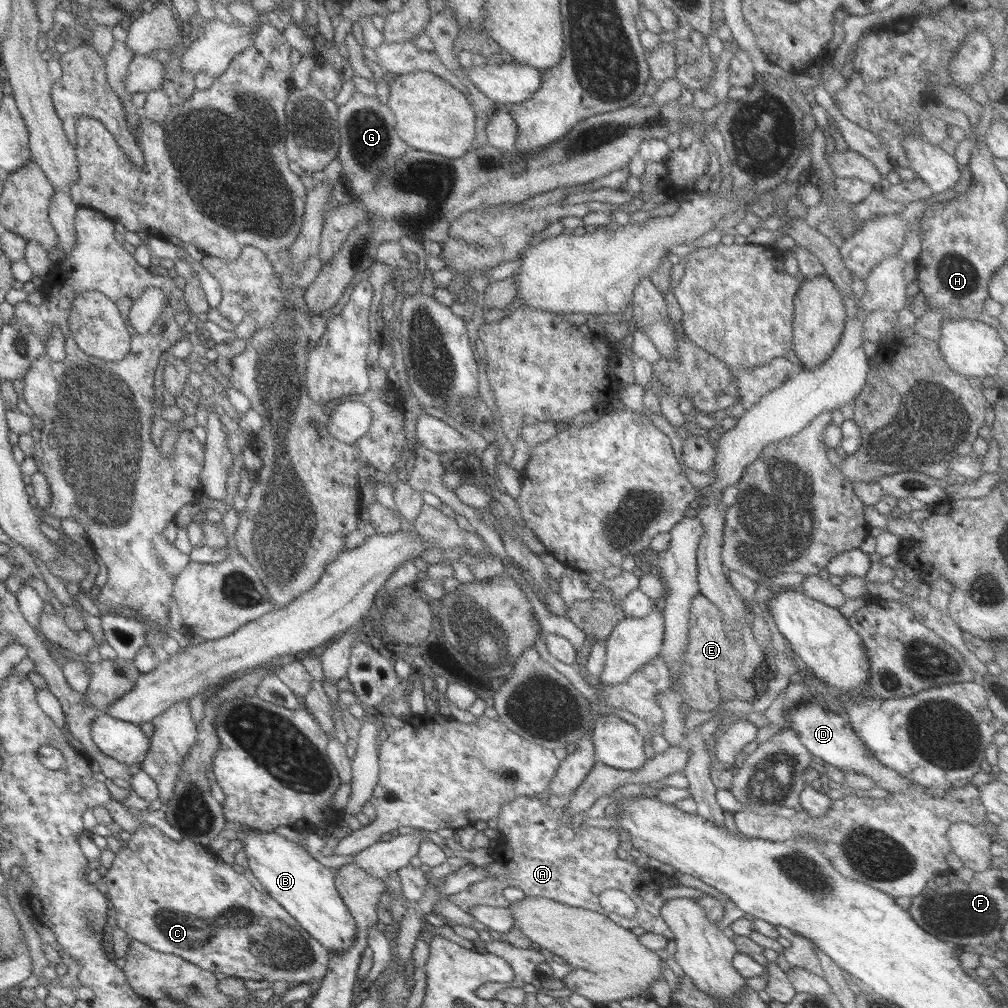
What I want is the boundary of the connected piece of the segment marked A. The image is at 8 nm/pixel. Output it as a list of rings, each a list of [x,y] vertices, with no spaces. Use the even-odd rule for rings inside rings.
[[[535,794],[533,796],[513,798],[511,802],[501,804],[499,811],[495,828],[500,839],[497,840],[495,846],[489,848],[489,854],[493,856],[493,860],[483,866],[483,869],[487,872],[485,878],[470,884],[458,893],[445,896],[449,902],[452,902],[465,912],[469,912],[469,909],[475,906],[504,904],[501,895],[503,888],[514,886],[522,890],[524,896],[527,897],[546,898],[550,901],[560,902],[565,906],[582,908],[605,915],[610,921],[613,921],[613,924],[617,924],[617,926],[621,926],[624,929],[631,929],[637,926],[637,928],[643,928],[645,933],[659,934],[659,936],[667,939],[673,938],[673,934],[671,934],[665,922],[661,920],[661,914],[659,914],[661,905],[665,903],[665,899],[660,897],[659,892],[661,887],[665,887],[666,877],[651,868],[639,868],[633,861],[625,862],[625,860],[617,858],[615,851],[620,843],[621,830],[619,828],[602,828],[595,822],[586,821],[576,831],[572,831],[569,828],[571,819],[562,816],[563,808],[555,806],[550,808],[546,804],[546,800],[538,799]],[[605,889],[623,891],[633,900],[633,904],[638,909],[637,917],[634,921],[601,908],[598,903],[598,896]]]

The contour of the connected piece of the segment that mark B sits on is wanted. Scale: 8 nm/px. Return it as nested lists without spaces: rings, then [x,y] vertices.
[[[244,828],[240,830],[237,839],[240,837],[243,843],[240,850],[245,852],[249,872],[264,888],[267,896],[293,917],[309,937],[329,952],[347,949],[355,941],[353,937],[357,928],[347,906],[337,894],[331,869],[313,859],[303,847],[273,832]]]

